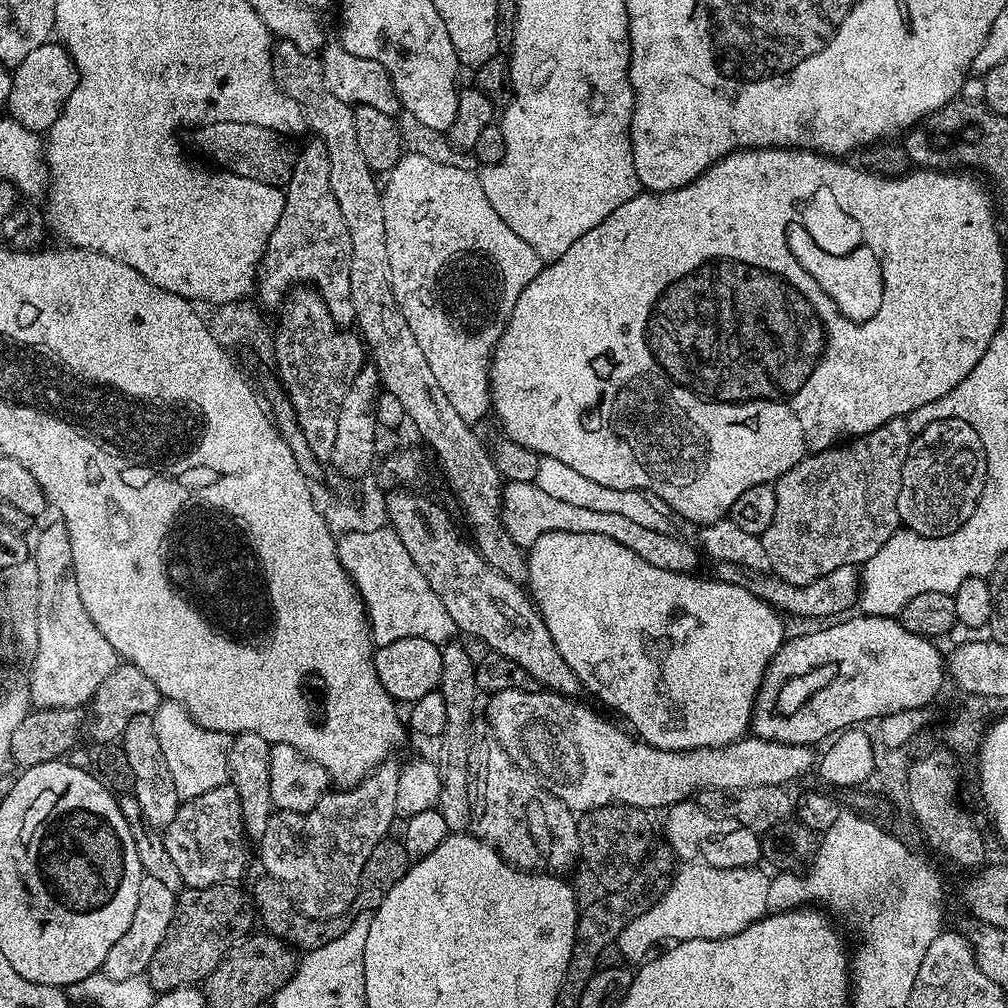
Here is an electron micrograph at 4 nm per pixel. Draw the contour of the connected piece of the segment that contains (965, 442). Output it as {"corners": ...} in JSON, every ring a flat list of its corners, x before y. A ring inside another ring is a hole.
{"corners":[[955,418,939,420,926,426,926,430,915,433,913,442,908,447,908,457,902,466,902,486,898,494,901,525,907,531,923,536,949,536,968,521,970,514,974,514,987,477,986,450,974,426,970,426,965,420]]}

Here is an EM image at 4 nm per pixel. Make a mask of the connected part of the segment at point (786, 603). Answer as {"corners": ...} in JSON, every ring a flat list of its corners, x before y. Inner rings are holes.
{"corners":[[719,562,715,568,715,579,727,584,742,584,744,589,750,590,755,597,762,598,777,611,784,614,788,612,802,618,826,618,825,620,830,620,847,613,850,610,848,609,849,606,852,604,854,606,859,597,862,581,861,573,851,564,838,566,838,570,806,584,786,582,782,577,767,572,753,572,746,575,744,569,738,567,734,562]]}

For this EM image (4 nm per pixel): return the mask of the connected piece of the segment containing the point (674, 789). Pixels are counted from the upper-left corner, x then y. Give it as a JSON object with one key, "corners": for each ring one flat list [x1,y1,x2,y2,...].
{"corners":[[502,690,493,692,488,700,488,724,492,727,491,739,510,754,512,763,530,774,550,794,554,794,566,807,577,814,591,808,606,808,622,804,626,808,661,808,667,810,681,800,687,800,702,790,742,790,746,786,788,786,791,780,813,771,818,756,807,744,787,744,764,740,761,736,749,735,734,744,721,748,691,748,685,752,671,752,651,748,643,740,627,731,619,732,608,720,595,716,580,700,560,695,549,690]]}

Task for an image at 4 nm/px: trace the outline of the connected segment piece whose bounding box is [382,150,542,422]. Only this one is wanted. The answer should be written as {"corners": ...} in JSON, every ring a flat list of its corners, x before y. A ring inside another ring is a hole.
{"corners":[[427,151,412,152,401,155,398,163,392,171,387,173,382,184,382,218,386,222,386,254,390,254,390,278,394,286,394,298,406,314,406,322,410,322,410,330,414,330,414,338,418,338,418,346,422,346,422,354,426,354,426,362,430,362,430,370,434,370,434,378,438,378,438,386,442,386,442,394,450,398,450,406,462,414,462,418,469,422,477,422,484,415,489,415,492,402,492,389,490,387,490,369,492,367,492,351,496,349,498,338,503,334,508,324,510,314,514,310,514,302,518,302,518,294,534,282,534,278,540,273,542,261,538,254,490,206,490,198,486,198,486,190,482,190,482,182,477,173,470,170,457,170,449,168,445,164,439,165,435,158]]}

